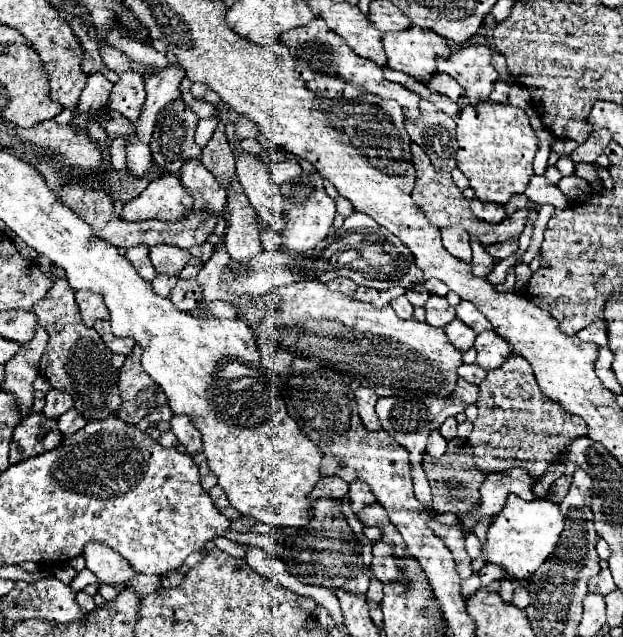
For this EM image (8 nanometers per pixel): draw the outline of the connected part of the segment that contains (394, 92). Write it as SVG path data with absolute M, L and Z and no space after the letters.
M316 18L312 20L310 24L306 26L300 26L300 28L294 28L292 32L284 32L284 44L292 50L292 54L296 54L296 72L304 78L304 80L310 80L312 78L312 72L322 72L322 74L334 74L334 76L340 76L344 80L350 80L354 84L362 84L364 86L364 92L372 92L372 94L378 94L382 98L392 98L396 100L402 110L404 110L404 116L406 120L412 120L416 122L418 116L420 116L420 108L418 108L418 102L420 102L420 96L410 92L408 88L400 86L400 84L394 84L394 82L388 82L386 78L382 78L382 70L380 66L376 66L372 60L368 58L362 58L358 56L340 36L336 36L336 32L332 32L324 20Z

